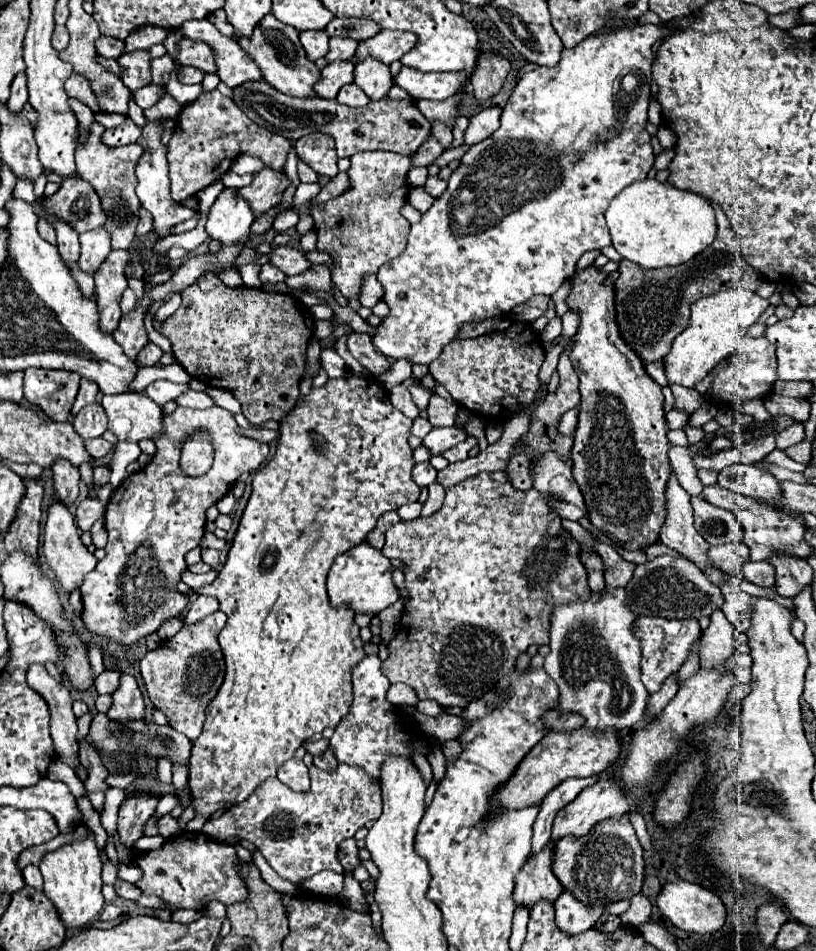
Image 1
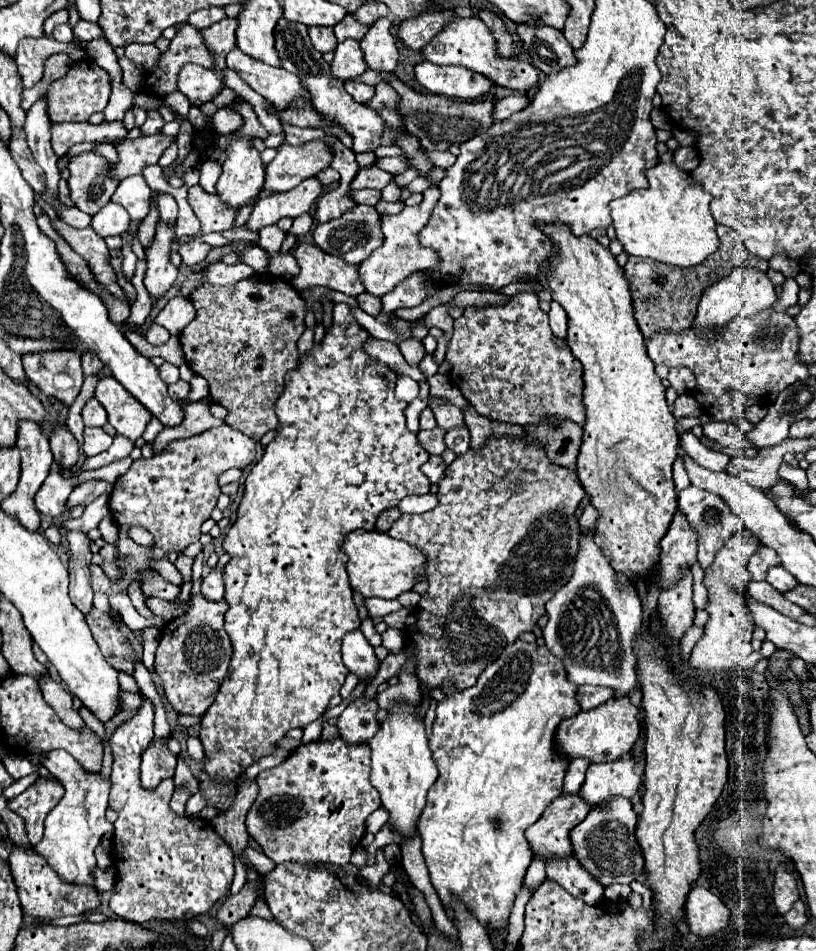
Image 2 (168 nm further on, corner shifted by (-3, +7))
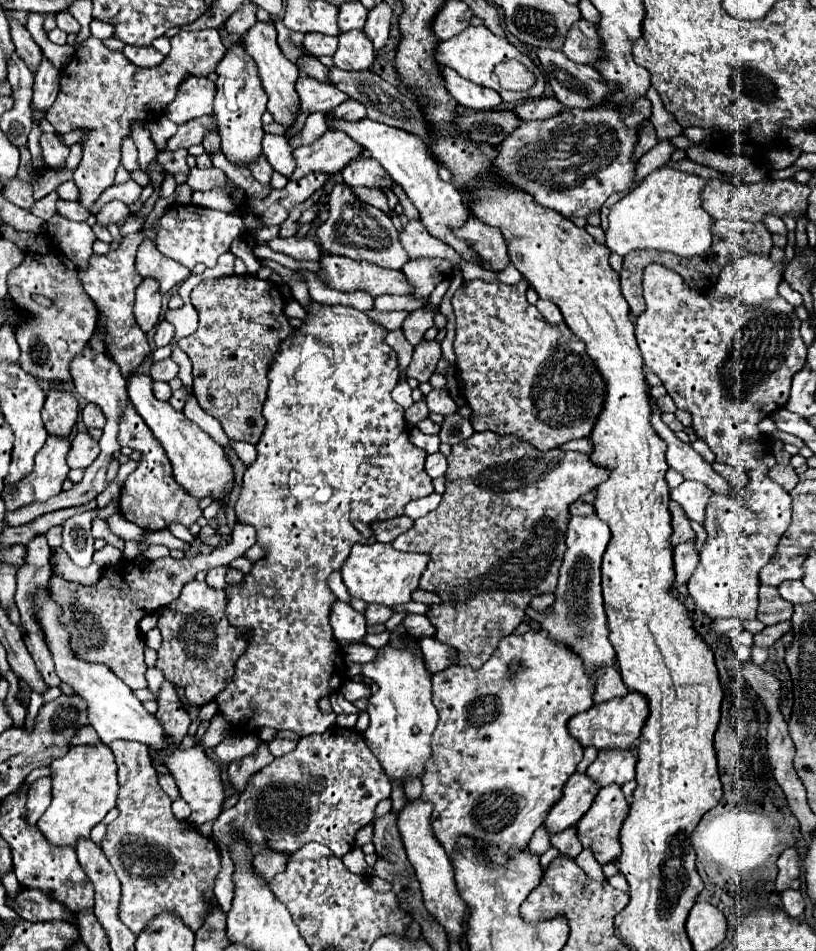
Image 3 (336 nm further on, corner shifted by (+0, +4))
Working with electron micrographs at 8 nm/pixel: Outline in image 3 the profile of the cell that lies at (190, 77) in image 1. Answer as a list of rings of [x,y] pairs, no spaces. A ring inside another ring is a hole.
[[[188,77],[186,83],[178,87],[176,99],[166,107],[166,117],[176,125],[182,125],[190,119],[212,115],[216,87],[206,77]]]

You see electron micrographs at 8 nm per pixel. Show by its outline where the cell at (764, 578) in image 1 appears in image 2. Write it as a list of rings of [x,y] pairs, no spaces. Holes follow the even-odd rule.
[[[773,566],[773,568],[767,570],[767,582],[769,582],[773,588],[777,588],[779,592],[791,590],[791,588],[795,588],[795,584],[797,584],[797,580],[795,580],[789,572],[785,572],[785,568],[781,568],[781,566]]]

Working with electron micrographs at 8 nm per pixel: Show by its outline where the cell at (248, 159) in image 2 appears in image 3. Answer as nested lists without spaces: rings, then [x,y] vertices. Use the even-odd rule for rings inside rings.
[[[242,39],[238,43],[234,43],[232,47],[228,47],[226,55],[222,57],[222,61],[216,67],[216,99],[214,99],[214,117],[218,119],[218,127],[220,127],[220,139],[222,139],[222,153],[240,165],[248,165],[250,161],[254,161],[260,153],[262,153],[262,113],[266,111],[266,103],[268,103],[268,95],[260,83],[260,75],[258,75],[258,67],[254,67],[254,61],[250,59],[250,55],[246,55],[246,51],[242,51]]]

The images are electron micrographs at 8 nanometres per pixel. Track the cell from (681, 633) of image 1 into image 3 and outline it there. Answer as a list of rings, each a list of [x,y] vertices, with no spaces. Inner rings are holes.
[[[694,539],[690,543],[680,543],[678,547],[674,547],[674,569],[676,569],[674,585],[686,583],[694,573],[696,565],[698,565],[698,551],[694,547]]]

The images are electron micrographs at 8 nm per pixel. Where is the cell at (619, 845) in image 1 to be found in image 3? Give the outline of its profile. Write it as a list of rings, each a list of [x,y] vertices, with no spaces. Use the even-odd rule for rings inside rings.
[[[612,783],[610,787],[602,787],[592,803],[592,807],[584,813],[584,817],[578,821],[578,839],[584,847],[590,847],[594,851],[594,857],[600,865],[606,865],[608,861],[614,861],[620,857],[620,827],[628,815],[628,801],[622,793],[622,789]]]

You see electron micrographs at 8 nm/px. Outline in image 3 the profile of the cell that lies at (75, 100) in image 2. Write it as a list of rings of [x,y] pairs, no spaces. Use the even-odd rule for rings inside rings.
[[[180,29],[172,39],[170,55],[152,69],[138,69],[122,51],[108,49],[102,39],[88,37],[82,41],[74,59],[64,67],[60,93],[54,105],[46,111],[46,119],[56,131],[86,129],[82,133],[82,161],[74,171],[74,181],[80,189],[80,203],[90,209],[98,195],[114,183],[120,165],[122,139],[132,135],[134,121],[154,121],[164,115],[164,107],[174,101],[178,85],[188,77],[208,77],[218,59],[224,57],[226,47],[216,29],[188,31]]]

